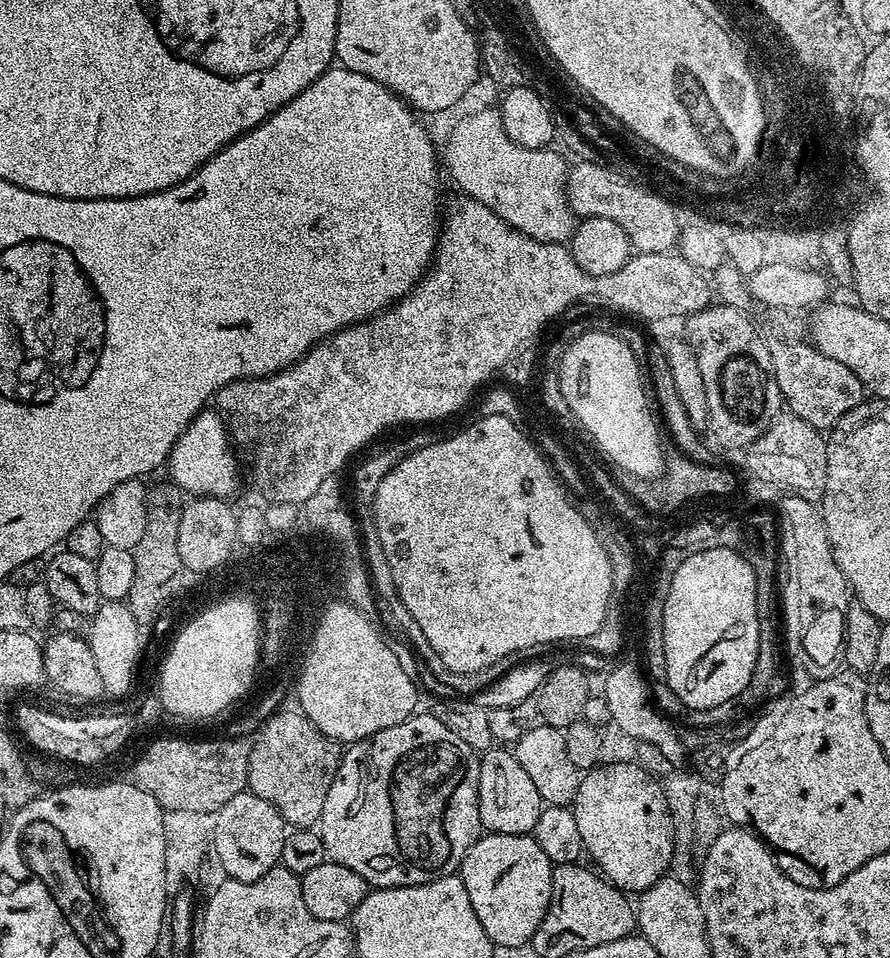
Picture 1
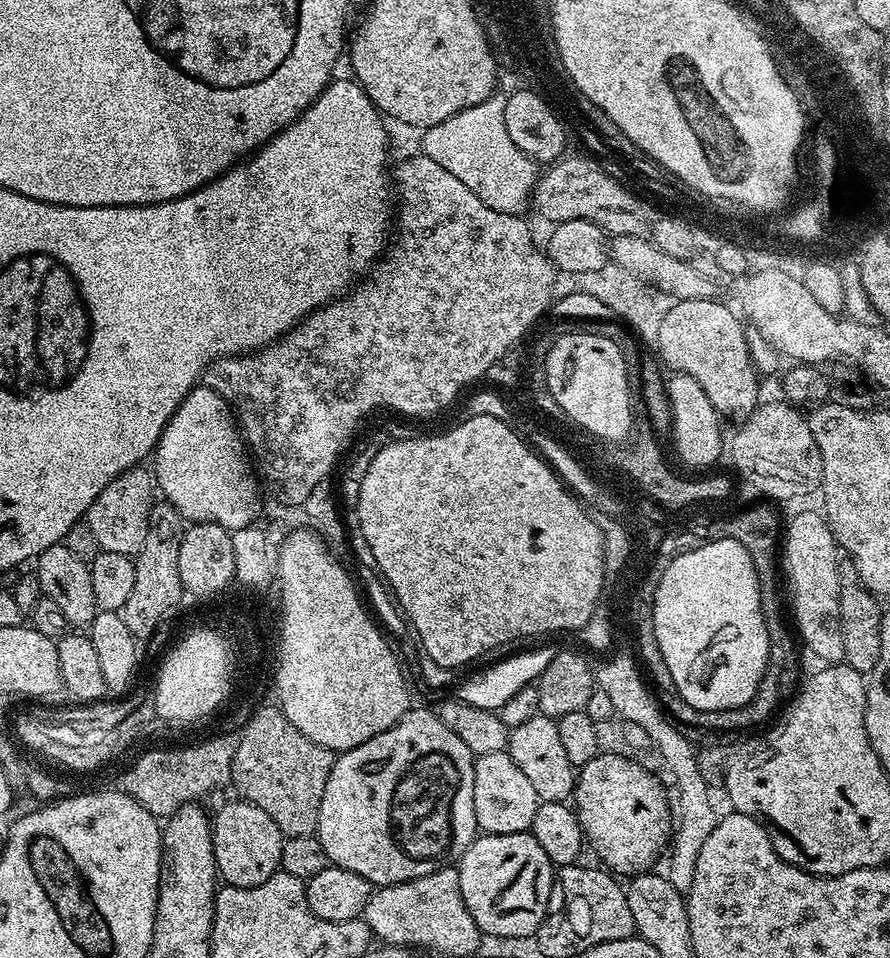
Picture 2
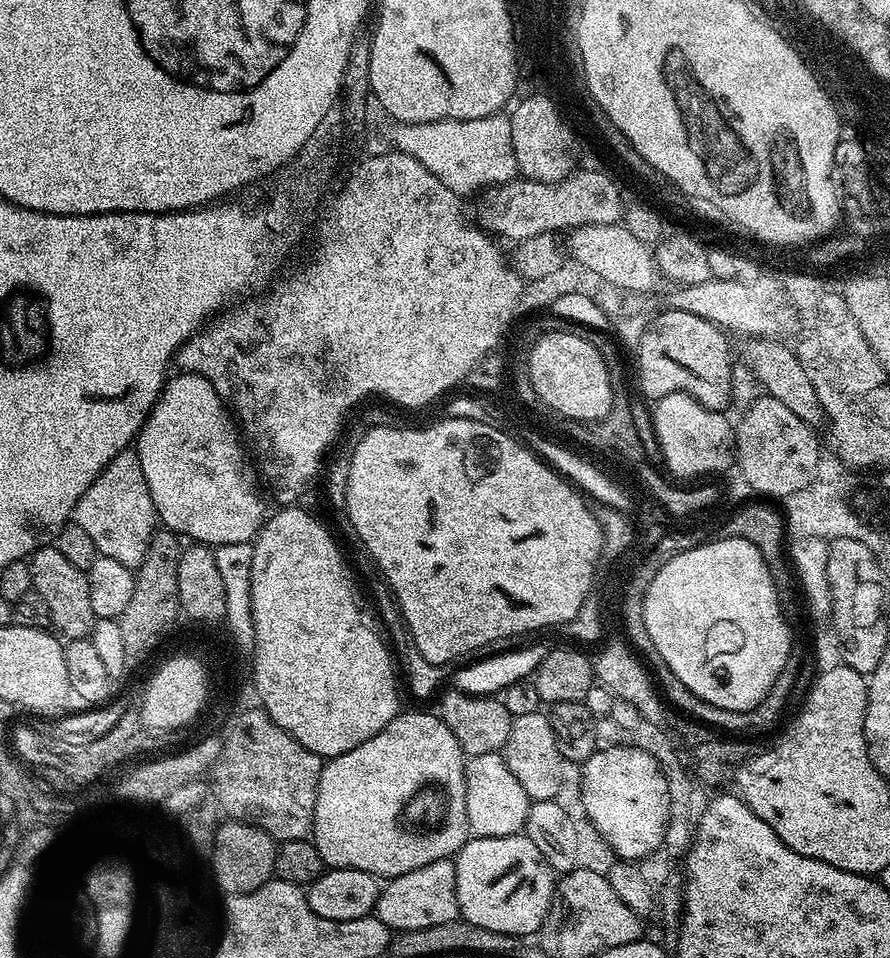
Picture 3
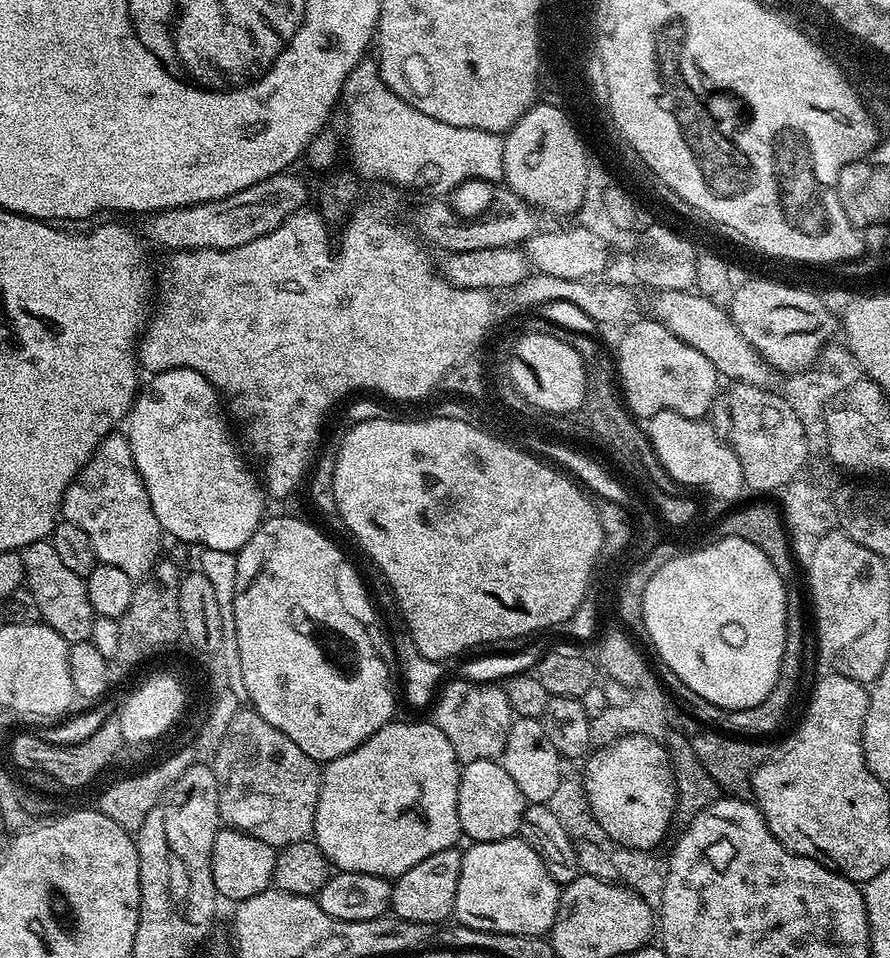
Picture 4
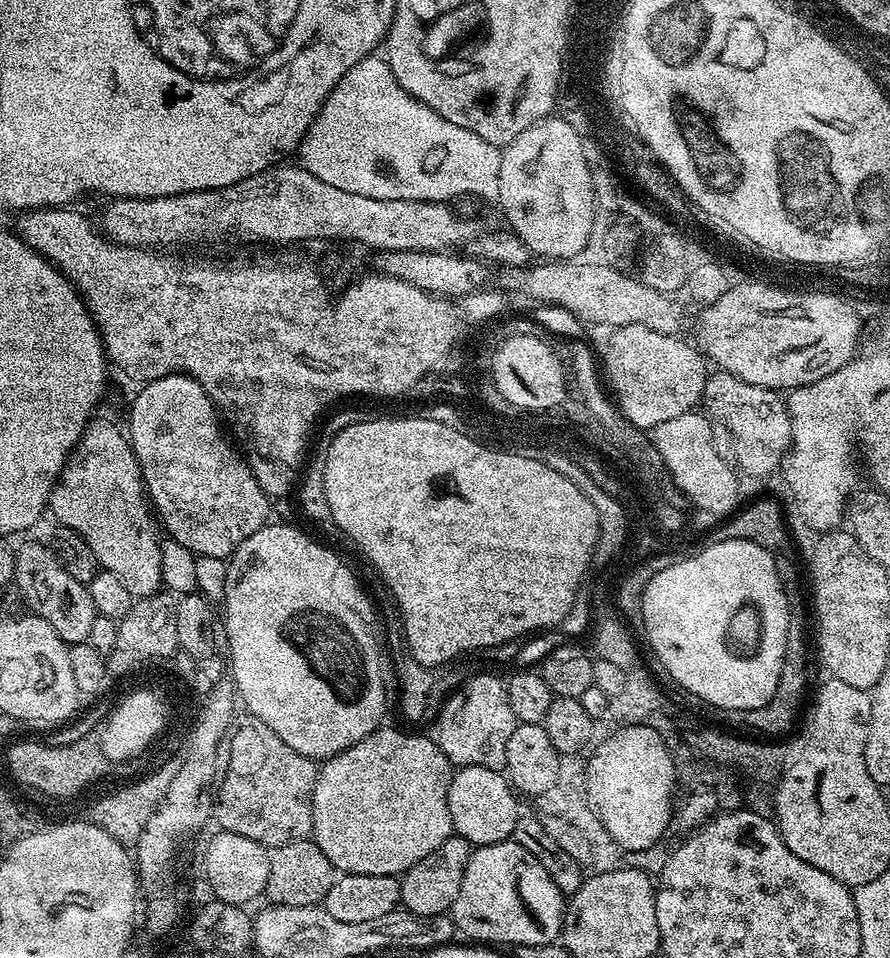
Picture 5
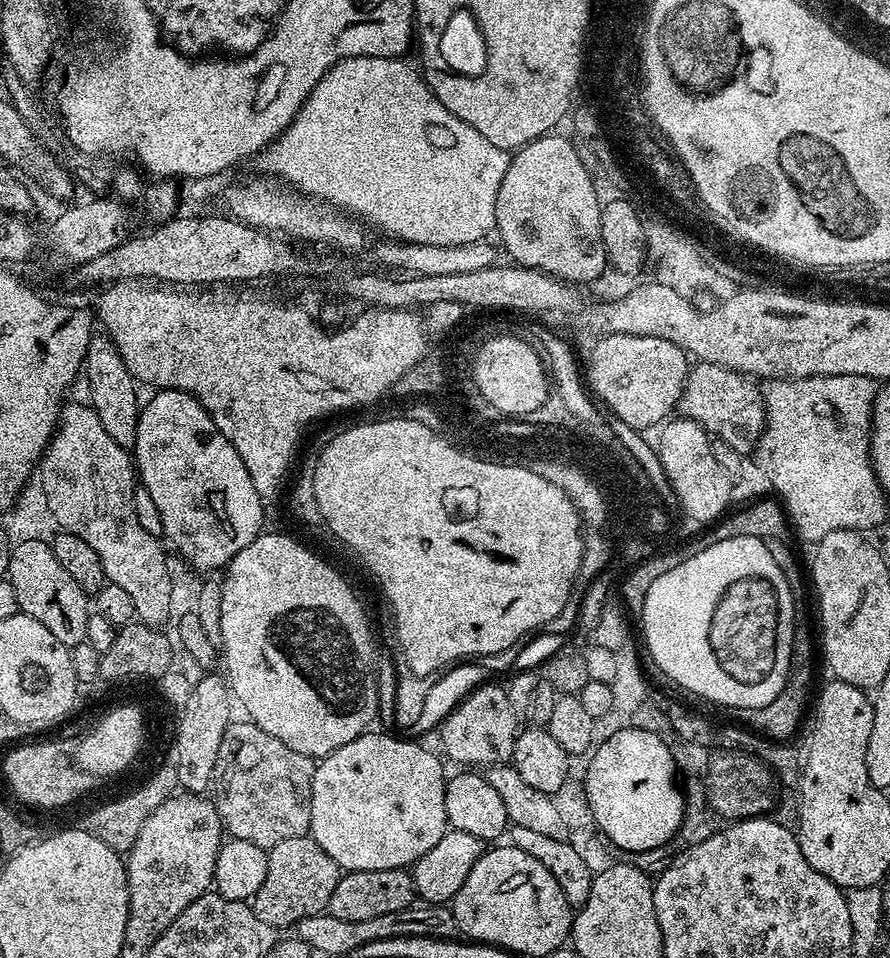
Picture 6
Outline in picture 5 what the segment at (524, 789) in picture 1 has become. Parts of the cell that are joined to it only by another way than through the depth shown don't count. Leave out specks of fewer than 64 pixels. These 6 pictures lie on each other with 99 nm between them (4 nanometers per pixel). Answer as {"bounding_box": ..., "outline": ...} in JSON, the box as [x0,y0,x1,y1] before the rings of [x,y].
{"bounding_box":[448,766,522,846],"outline":[[[486,766],[456,768],[448,791],[453,833],[473,846],[511,840],[514,826],[522,815],[522,809],[516,799],[518,793],[508,783],[508,777],[503,771],[486,770]]]}

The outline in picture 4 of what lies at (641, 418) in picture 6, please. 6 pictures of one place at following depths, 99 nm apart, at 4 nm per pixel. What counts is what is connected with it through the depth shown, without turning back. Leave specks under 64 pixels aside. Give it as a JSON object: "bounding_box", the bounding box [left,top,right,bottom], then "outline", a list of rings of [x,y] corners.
{"bounding_box":[614,318,716,420],"outline":[[[640,318],[627,325],[624,337],[620,340],[620,349],[614,353],[614,368],[618,373],[618,384],[622,389],[622,397],[628,411],[636,418],[647,418],[658,414],[663,408],[682,414],[691,420],[707,417],[713,411],[712,399],[716,396],[716,368],[694,346],[690,346],[675,336],[664,324],[651,318]]]}

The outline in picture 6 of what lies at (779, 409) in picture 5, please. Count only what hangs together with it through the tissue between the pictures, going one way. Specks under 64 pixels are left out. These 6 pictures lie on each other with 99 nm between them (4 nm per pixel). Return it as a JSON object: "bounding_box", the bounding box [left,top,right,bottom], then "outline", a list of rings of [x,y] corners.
{"bounding_box":[678,363,764,454],"outline":[[[697,363],[684,383],[678,405],[679,415],[685,420],[698,422],[709,436],[724,440],[726,446],[741,454],[751,453],[764,433],[764,398],[761,389],[751,383],[755,384],[747,375],[733,372],[726,366]]]}

